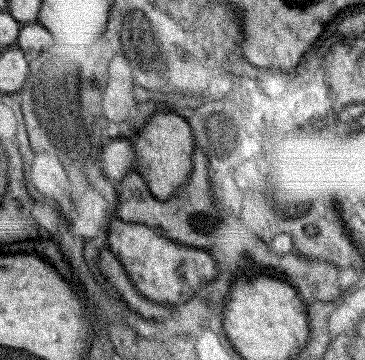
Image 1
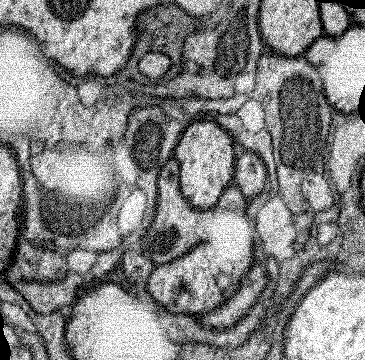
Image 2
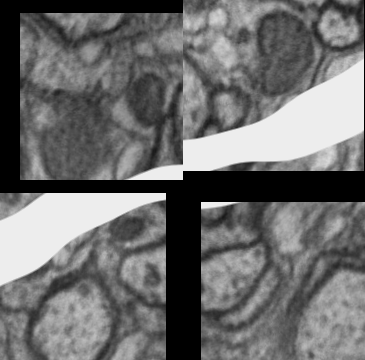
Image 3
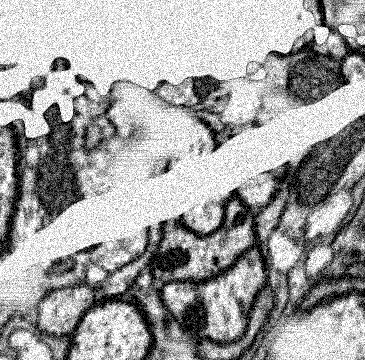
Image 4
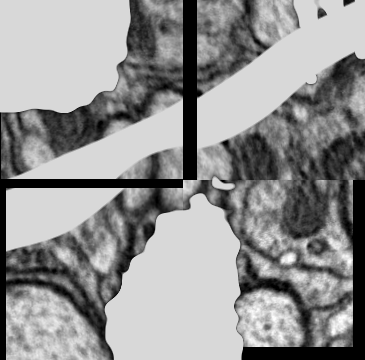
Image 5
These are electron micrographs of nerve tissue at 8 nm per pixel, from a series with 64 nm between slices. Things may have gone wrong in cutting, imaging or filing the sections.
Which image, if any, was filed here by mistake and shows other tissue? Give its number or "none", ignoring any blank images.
none

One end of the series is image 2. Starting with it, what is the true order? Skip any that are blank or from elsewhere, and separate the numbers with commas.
2, 3, 1, 5, 4

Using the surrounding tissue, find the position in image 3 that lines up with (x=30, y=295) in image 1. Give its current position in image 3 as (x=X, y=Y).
(x=338, y=312)

